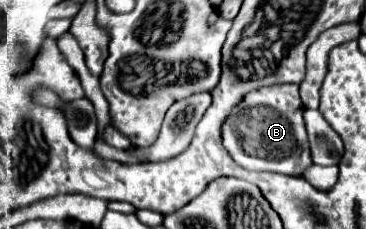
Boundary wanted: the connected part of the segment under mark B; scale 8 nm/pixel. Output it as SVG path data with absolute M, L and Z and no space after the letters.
M270 85L250 91L222 123L222 145L244 169L302 175L312 165L298 85Z

